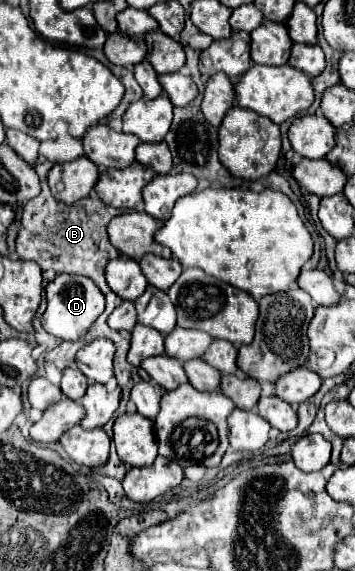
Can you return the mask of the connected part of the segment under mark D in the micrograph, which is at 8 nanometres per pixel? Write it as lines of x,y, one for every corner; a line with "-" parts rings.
59,274
53,282
47,284
45,296
47,296
47,310
41,320
43,328
61,340
81,338
81,334
85,334
89,330
89,326
97,320
97,316
105,310
105,298
103,298
101,290
87,276

